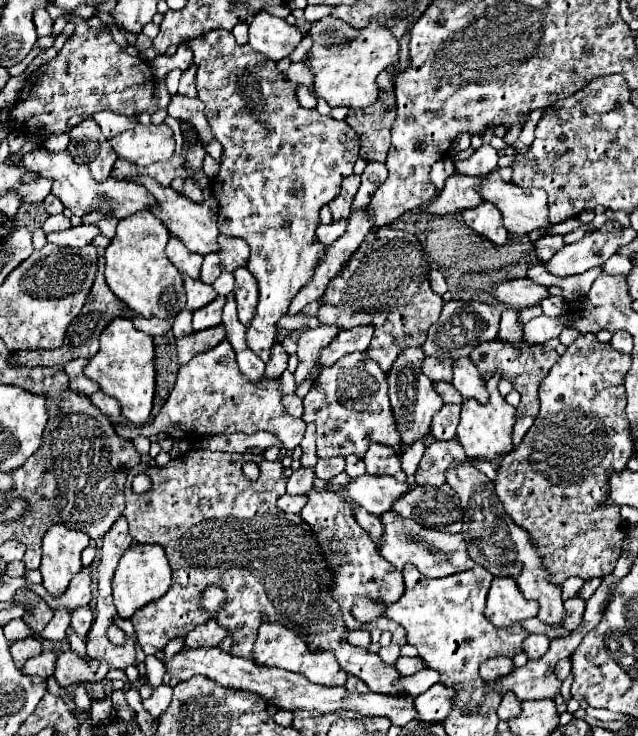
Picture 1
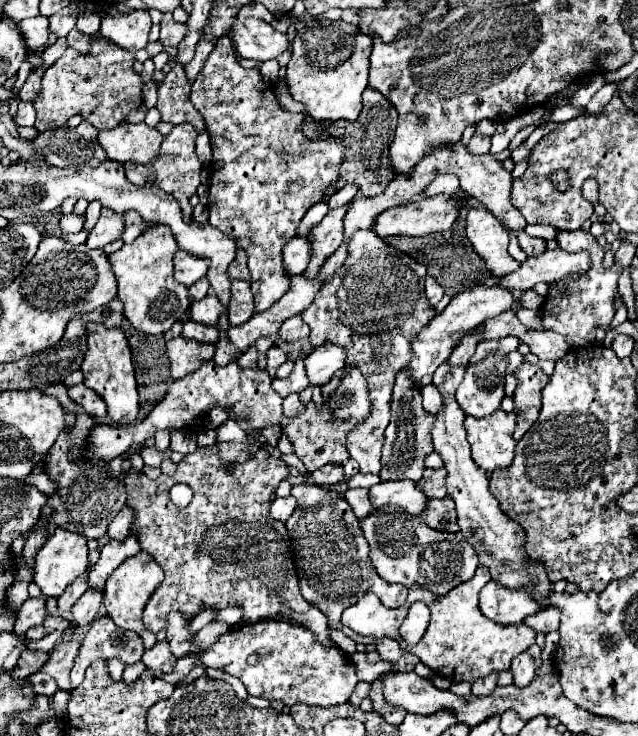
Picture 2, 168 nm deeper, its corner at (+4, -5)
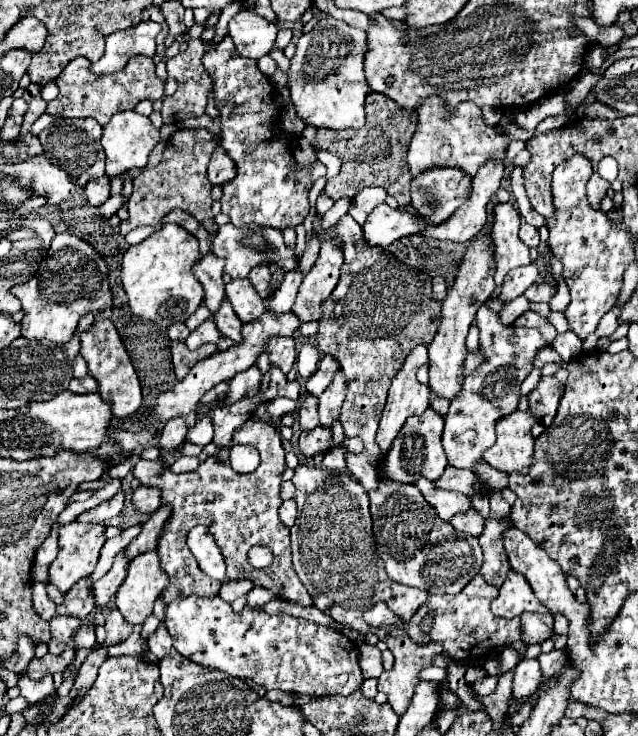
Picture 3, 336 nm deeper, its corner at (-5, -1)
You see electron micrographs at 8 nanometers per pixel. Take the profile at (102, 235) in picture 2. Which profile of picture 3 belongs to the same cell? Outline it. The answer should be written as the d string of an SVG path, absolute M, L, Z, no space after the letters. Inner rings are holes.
M176 130L164 148L162 162L134 178L134 192L126 204L128 220L120 222L120 234L128 234L136 226L156 226L174 208L190 212L208 232L218 232L218 224L212 214L212 184L206 176L210 156L216 146L218 140L208 130Z

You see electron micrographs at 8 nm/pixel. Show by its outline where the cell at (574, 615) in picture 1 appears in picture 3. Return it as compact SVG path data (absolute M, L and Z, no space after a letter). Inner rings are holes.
M524 612L520 616L522 620L522 640L524 644L542 644L544 640L548 640L554 630L552 630L552 622L554 622L554 616L548 612L548 614L530 614L530 612Z

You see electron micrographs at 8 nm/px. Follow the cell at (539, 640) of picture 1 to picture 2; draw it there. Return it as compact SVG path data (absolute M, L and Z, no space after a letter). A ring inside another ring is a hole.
M521 652L513 658L513 664L511 664L511 672L513 672L513 682L517 686L527 686L533 678L535 678L535 662L533 662L533 656L529 652Z

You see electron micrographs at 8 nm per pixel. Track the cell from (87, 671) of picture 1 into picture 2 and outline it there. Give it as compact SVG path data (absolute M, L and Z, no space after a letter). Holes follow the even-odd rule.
M95 620L81 642L81 650L71 668L71 688L79 686L85 670L95 660L117 658L125 666L137 664L143 656L143 642L137 632L125 632L115 626L113 620Z

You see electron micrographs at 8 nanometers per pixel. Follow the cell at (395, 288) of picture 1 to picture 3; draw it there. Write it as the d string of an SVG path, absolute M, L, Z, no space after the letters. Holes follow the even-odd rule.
M322 214L314 216L312 232L318 236L318 240L340 240L342 254L344 254L344 266L342 276L326 304L322 304L322 320L320 330L316 334L318 348L324 354L334 356L340 362L342 372L348 378L348 394L340 410L340 422L344 428L344 434L348 438L360 436L364 440L366 454L372 458L378 458L378 444L376 444L376 430L378 420L382 416L382 408L386 404L388 388L398 374L398 368L402 368L402 360L418 346L418 344L430 344L438 332L438 320L442 312L442 302L432 300L432 278L426 272L414 270L402 262L398 262L392 254L388 254L382 248L370 248L362 240L362 228L360 224L344 216L340 222L336 222L330 228L322 228Z

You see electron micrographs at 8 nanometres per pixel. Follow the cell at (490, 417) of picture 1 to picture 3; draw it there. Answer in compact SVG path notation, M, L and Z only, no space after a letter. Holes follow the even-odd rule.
M514 412L496 424L496 442L486 450L484 460L504 474L528 474L534 460L534 436L530 434L536 418L530 412Z

